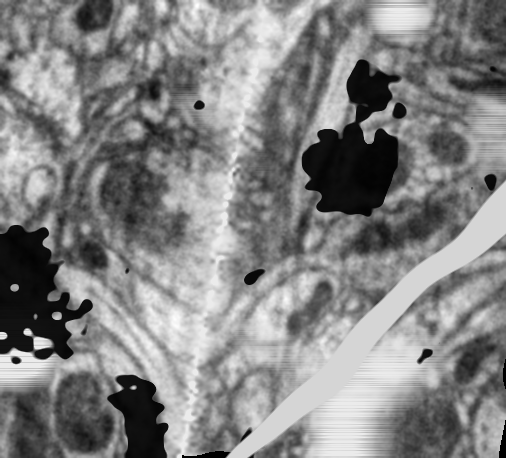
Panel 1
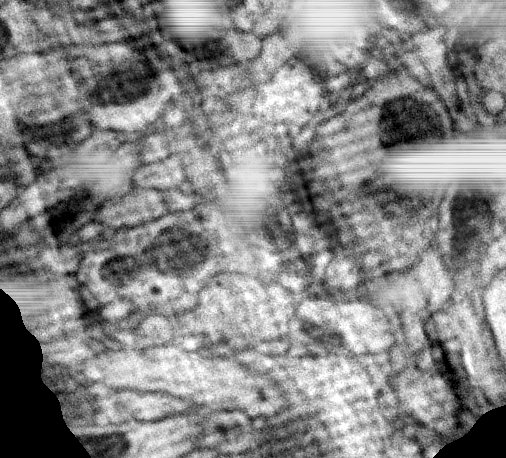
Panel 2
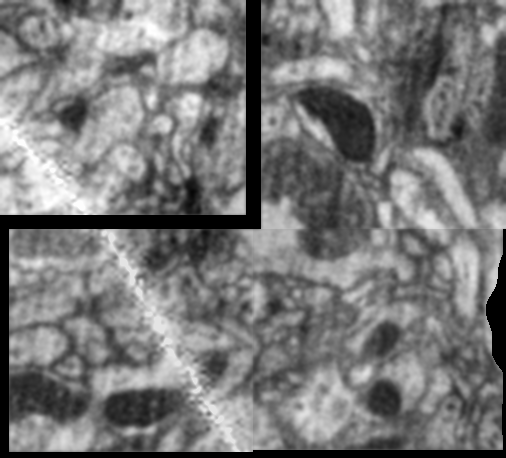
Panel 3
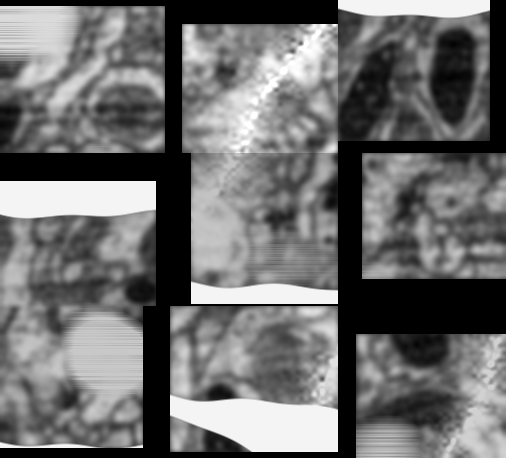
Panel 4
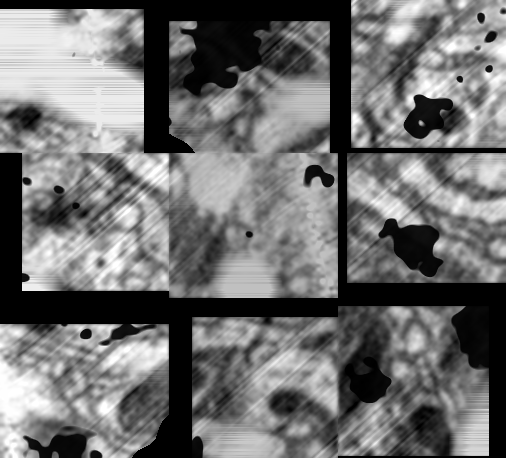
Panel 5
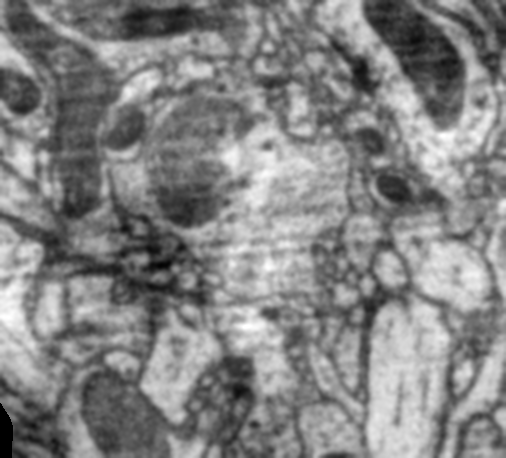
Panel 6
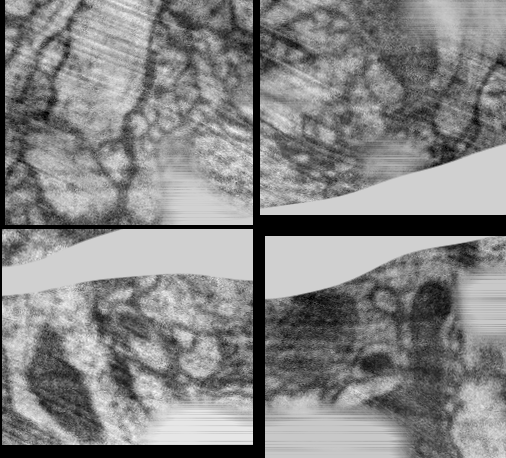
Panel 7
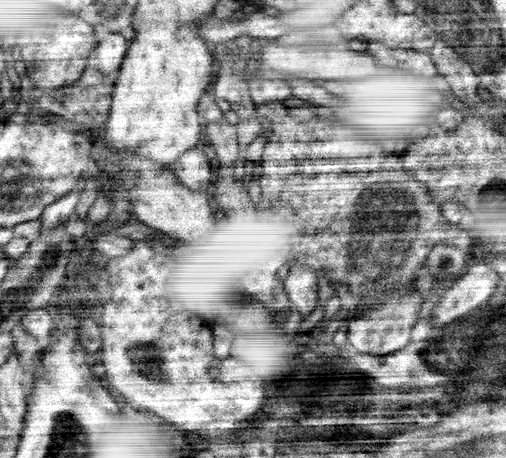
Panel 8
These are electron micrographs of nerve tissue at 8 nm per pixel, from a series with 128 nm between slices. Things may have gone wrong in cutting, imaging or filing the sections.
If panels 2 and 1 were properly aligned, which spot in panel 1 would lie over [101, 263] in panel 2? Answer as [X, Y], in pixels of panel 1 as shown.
[465, 140]

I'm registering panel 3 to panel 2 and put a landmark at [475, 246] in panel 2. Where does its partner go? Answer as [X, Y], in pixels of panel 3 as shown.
[344, 100]

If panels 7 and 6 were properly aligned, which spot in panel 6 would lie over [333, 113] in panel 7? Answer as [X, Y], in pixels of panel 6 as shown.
[177, 330]

